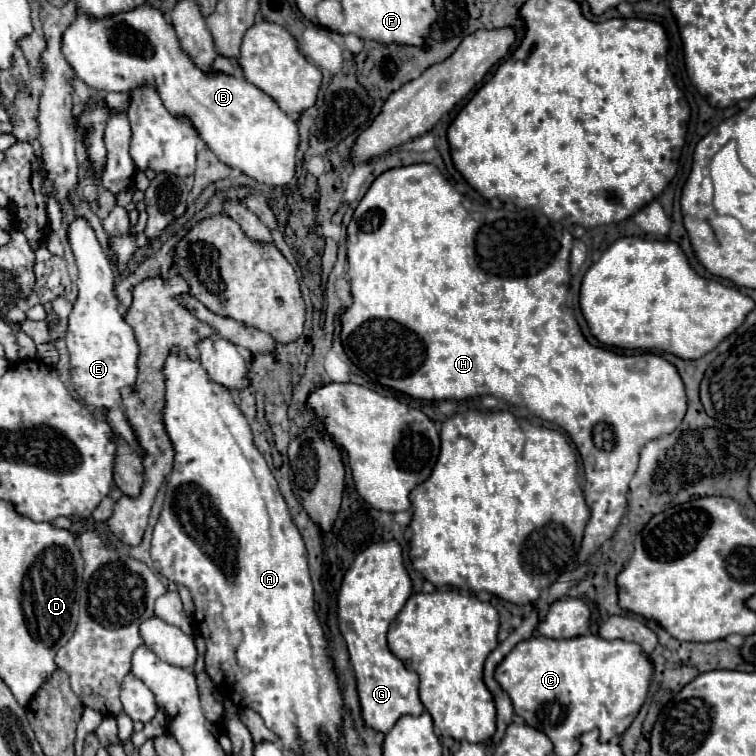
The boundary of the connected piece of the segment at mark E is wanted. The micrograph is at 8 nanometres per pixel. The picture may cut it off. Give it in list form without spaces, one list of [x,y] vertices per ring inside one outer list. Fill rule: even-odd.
[[[75,216],[75,222],[71,222],[69,226],[69,244],[75,252],[79,266],[79,296],[75,300],[65,332],[67,350],[71,358],[71,378],[83,402],[101,408],[107,414],[113,406],[121,408],[119,388],[131,386],[135,382],[139,350],[133,330],[125,324],[123,314],[117,308],[119,302],[113,294],[113,270],[87,218]]]

